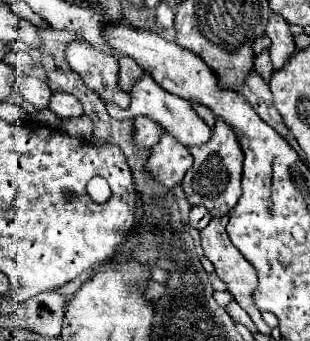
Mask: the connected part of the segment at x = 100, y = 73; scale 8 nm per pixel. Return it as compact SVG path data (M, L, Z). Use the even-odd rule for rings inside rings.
M74 41L66 47L66 59L104 103L114 103L120 109L128 109L130 95L118 89L118 61L112 55L96 51L86 43Z

